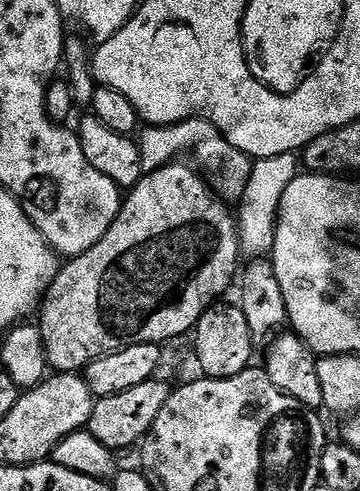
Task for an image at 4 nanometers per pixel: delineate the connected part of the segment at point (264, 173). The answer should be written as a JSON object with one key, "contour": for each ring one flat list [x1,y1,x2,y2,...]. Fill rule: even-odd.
{"contour":[[295,153,258,158,252,167,252,173,244,187,244,191,237,200,239,206,235,213,236,229,239,233,240,254,248,260,258,260,270,256,275,248,276,219,279,215,281,196,292,179,299,174,299,161]]}

